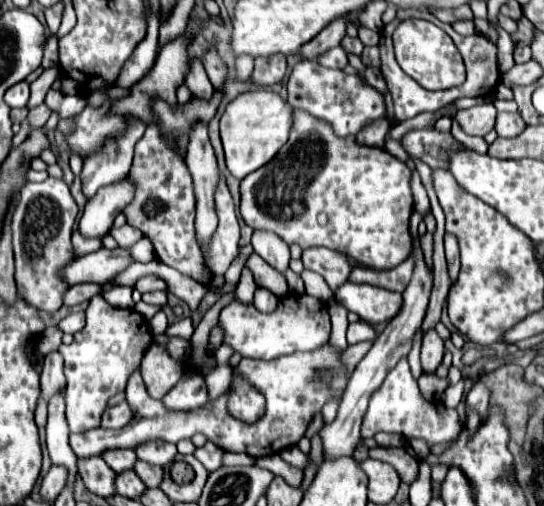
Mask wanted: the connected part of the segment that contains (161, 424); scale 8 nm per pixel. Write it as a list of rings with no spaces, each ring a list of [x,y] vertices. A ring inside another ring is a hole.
[[[325,343],[317,351],[309,353],[293,353],[277,357],[275,361],[255,361],[255,359],[241,359],[237,367],[233,367],[233,377],[245,379],[249,385],[257,387],[265,397],[265,413],[255,423],[245,423],[227,411],[227,397],[229,391],[205,403],[203,411],[165,411],[165,405],[153,397],[149,397],[141,373],[133,373],[127,383],[127,401],[135,411],[135,419],[125,425],[123,429],[103,429],[97,427],[93,431],[85,431],[85,435],[71,435],[71,449],[77,457],[91,457],[101,455],[105,449],[117,447],[135,447],[149,439],[163,439],[169,443],[177,443],[181,439],[191,439],[195,433],[203,433],[207,441],[215,443],[223,451],[231,453],[247,453],[251,457],[265,457],[283,451],[285,447],[297,445],[297,441],[305,435],[309,423],[317,413],[321,413],[323,405],[331,399],[343,395],[347,387],[347,367],[343,363],[343,351]]]

